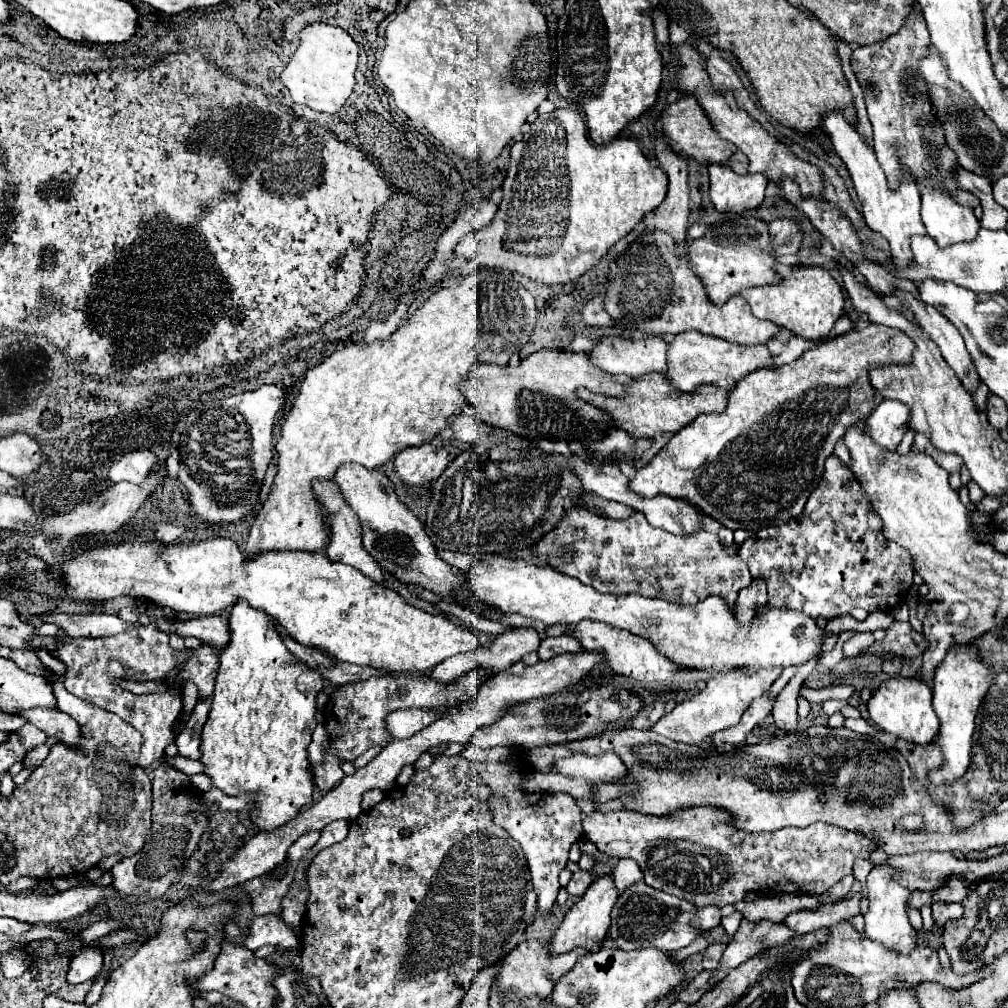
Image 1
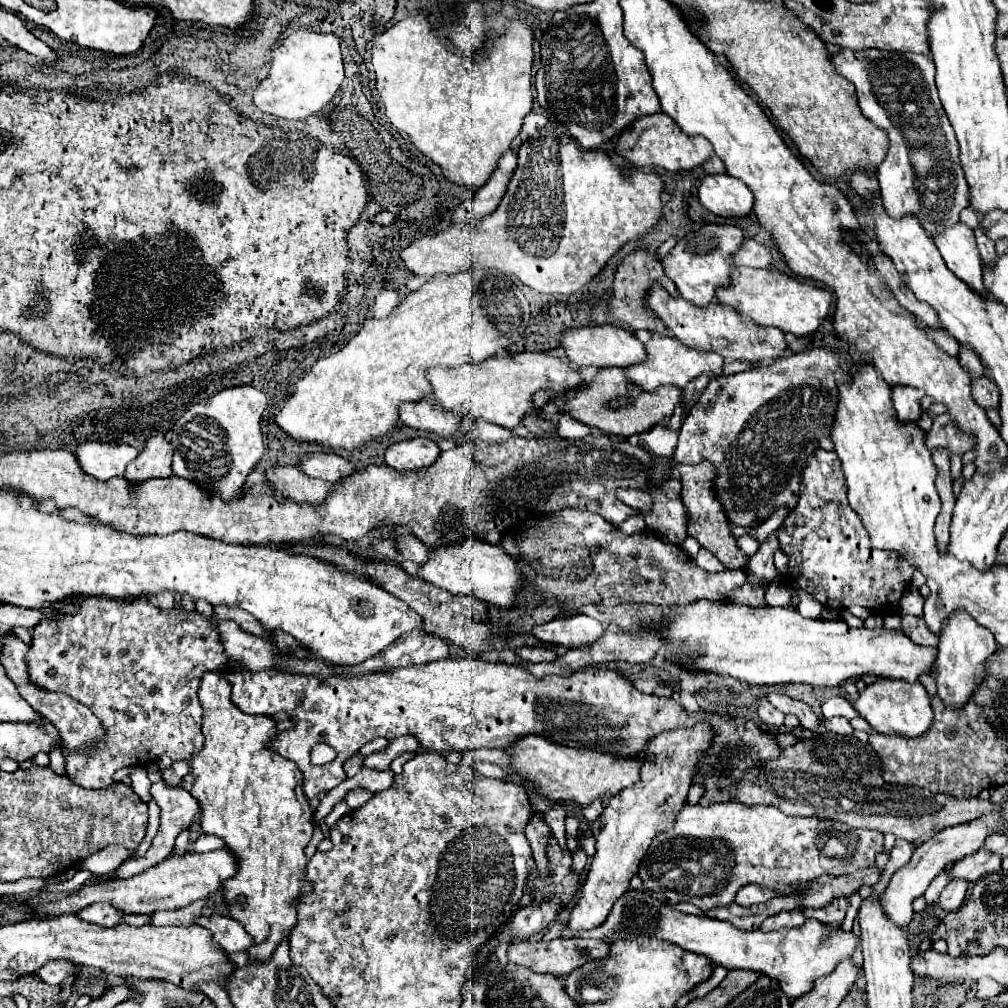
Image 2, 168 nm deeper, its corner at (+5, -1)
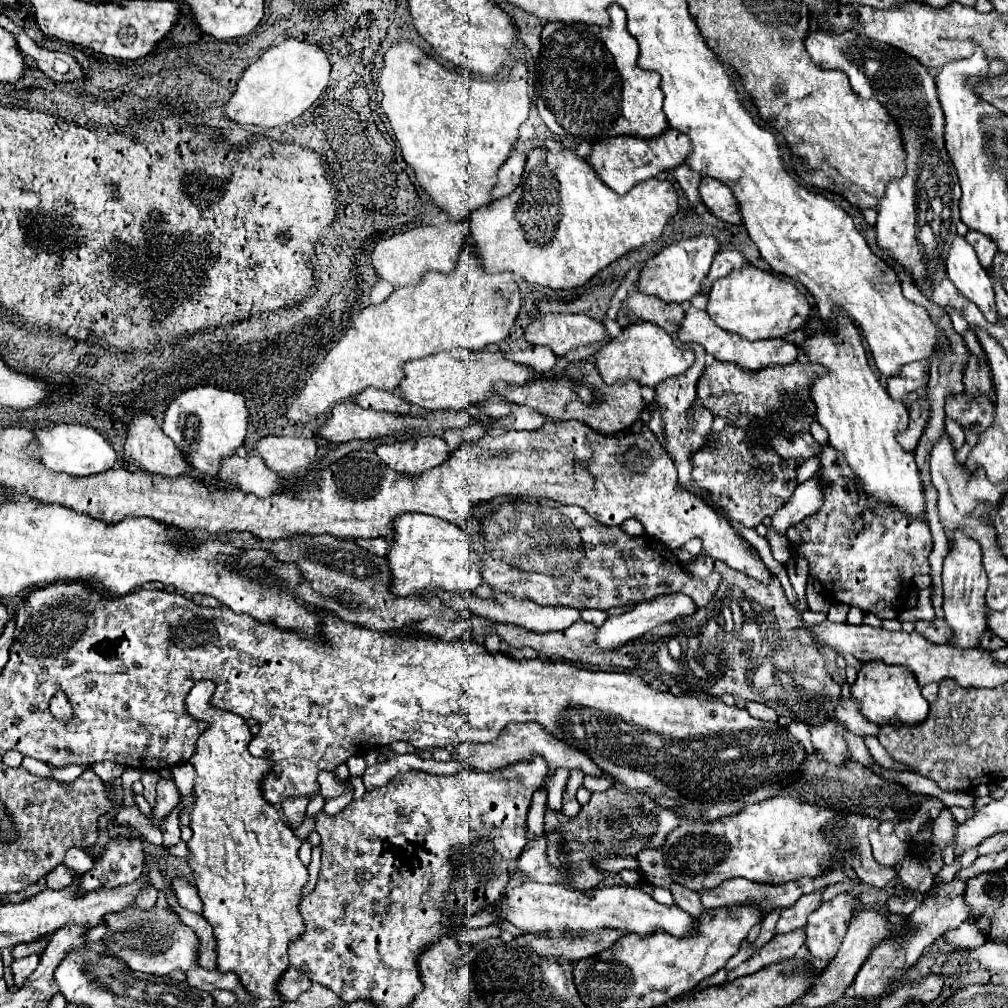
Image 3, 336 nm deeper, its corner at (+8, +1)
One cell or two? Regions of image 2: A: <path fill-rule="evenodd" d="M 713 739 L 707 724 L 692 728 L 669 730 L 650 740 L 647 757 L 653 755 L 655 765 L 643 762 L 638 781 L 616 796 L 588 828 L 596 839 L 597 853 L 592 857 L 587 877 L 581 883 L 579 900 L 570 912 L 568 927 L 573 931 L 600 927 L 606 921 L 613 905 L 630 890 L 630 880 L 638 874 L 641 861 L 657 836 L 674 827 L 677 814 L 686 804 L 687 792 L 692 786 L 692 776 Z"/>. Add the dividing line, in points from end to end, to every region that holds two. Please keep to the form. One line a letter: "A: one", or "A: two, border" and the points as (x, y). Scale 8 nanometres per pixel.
A: one

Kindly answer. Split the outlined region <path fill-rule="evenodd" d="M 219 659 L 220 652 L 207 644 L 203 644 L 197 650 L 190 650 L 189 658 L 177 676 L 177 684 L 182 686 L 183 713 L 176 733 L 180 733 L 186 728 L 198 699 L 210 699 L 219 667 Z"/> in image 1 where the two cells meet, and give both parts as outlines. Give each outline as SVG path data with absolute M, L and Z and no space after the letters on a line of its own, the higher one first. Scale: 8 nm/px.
M203 644L197 650L190 650L189 658L177 676L177 684L183 686L191 679L198 688L199 699L210 699L219 667L220 652Z
M189 679L181 688L183 695L183 713L181 716L180 722L178 722L176 733L180 733L184 728L186 728L186 724L188 724L188 720L190 715L193 712L193 709L196 707L196 702L198 702L198 688L195 686L196 684Z

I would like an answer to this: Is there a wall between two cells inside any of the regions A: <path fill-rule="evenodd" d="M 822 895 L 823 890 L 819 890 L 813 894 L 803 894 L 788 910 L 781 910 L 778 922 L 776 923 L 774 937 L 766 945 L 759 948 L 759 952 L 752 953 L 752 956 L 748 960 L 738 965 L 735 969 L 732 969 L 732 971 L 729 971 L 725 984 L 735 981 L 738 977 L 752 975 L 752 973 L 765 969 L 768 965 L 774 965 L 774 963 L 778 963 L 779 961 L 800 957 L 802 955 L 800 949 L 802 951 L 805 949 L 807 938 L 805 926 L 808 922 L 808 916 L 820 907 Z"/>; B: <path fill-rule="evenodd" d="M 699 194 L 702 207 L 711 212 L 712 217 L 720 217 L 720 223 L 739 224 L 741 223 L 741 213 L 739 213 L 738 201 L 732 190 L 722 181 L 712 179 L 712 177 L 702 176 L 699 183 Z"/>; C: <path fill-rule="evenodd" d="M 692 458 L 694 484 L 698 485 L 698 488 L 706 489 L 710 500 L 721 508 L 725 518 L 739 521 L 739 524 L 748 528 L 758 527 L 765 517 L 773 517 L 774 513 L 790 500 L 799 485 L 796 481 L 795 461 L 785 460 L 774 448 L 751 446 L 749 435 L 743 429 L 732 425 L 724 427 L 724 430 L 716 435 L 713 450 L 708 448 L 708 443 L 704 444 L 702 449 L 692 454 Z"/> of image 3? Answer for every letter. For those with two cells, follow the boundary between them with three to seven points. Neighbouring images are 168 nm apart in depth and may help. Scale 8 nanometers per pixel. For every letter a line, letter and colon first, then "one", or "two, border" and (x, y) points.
A: two, border (804, 928), (795, 928), (787, 932), (775, 934)
B: one
C: one

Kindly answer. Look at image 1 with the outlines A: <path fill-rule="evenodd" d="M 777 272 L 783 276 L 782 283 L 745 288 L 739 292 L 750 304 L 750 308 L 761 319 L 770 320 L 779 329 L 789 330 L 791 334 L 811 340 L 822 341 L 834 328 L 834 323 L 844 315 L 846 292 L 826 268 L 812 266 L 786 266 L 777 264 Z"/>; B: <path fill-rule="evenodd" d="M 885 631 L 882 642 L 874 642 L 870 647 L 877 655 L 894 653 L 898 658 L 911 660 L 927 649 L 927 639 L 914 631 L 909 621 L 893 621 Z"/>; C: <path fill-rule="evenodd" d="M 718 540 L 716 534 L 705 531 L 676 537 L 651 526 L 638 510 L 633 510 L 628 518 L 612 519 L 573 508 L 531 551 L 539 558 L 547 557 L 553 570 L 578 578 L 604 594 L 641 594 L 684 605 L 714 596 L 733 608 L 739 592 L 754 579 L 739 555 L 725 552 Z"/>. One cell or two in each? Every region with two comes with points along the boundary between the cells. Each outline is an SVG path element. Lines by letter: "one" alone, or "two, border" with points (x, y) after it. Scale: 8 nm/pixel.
A: one
B: one
C: one

